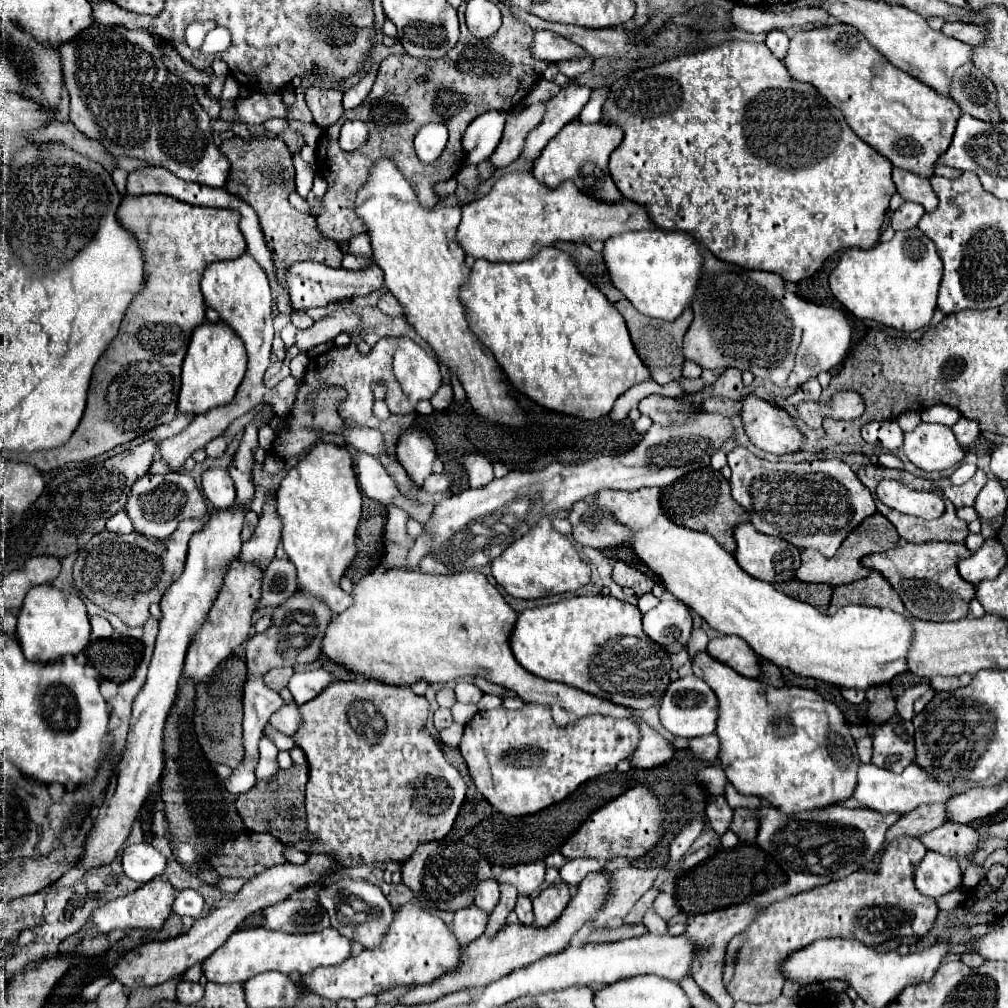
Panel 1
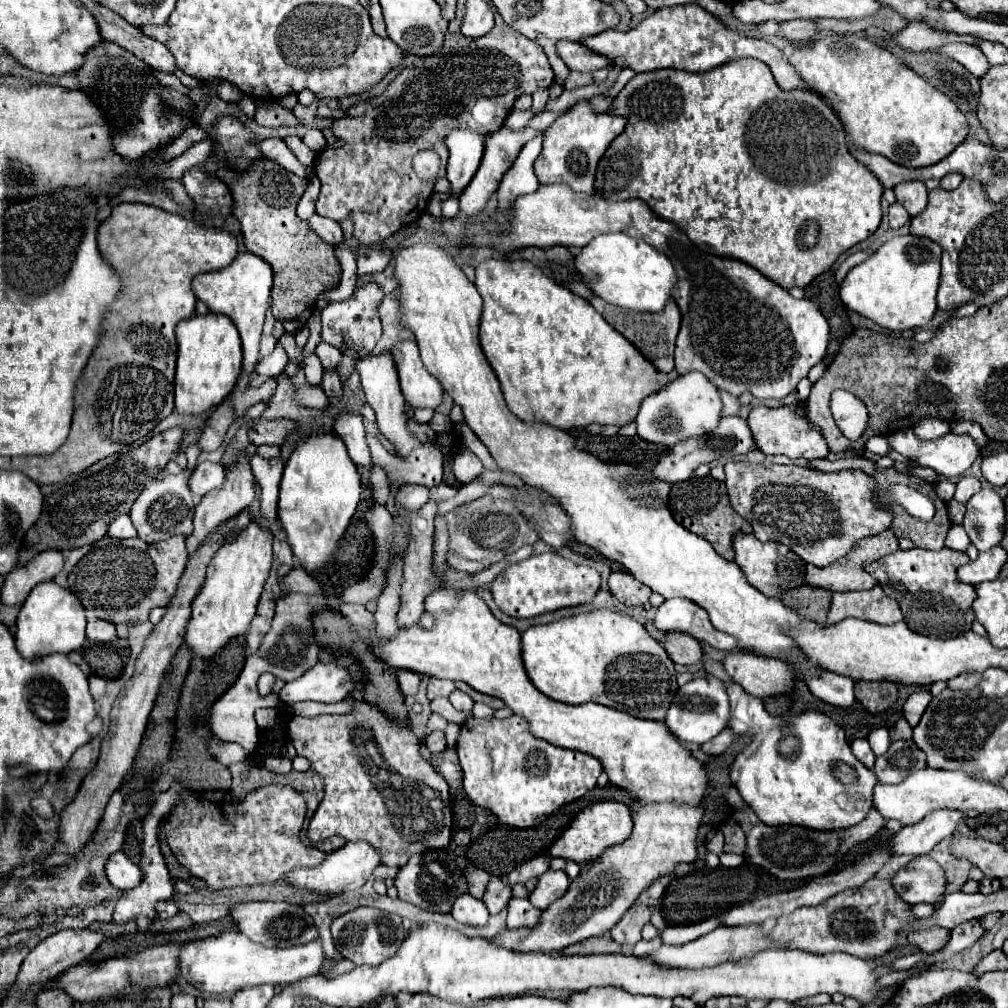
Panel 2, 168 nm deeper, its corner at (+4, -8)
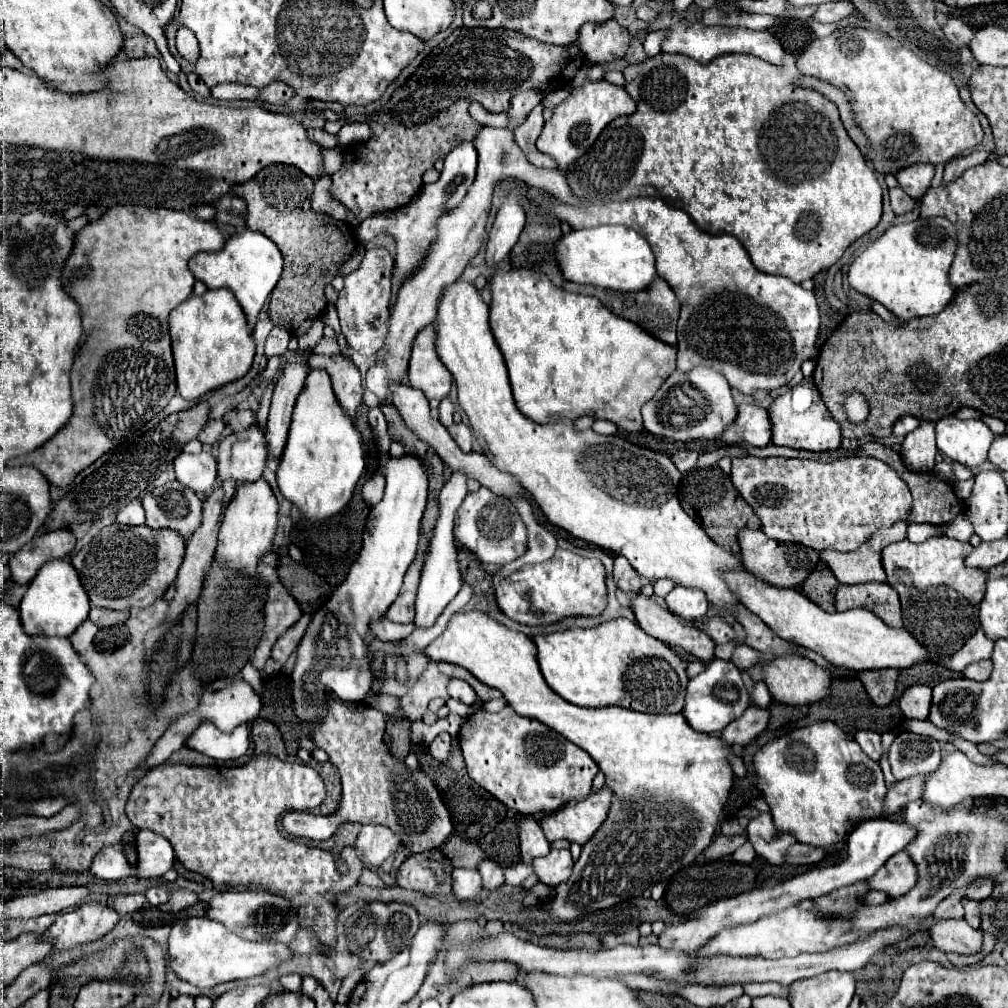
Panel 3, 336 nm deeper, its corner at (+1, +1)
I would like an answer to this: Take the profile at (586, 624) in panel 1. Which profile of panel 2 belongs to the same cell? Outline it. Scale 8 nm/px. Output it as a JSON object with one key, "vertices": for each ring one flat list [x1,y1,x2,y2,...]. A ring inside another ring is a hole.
{"vertices":[[591,610,549,624,537,624,521,634,523,664,531,682,549,698,565,704,597,702,645,720,663,720,673,702,677,682,675,668,665,648,635,618,613,610]]}

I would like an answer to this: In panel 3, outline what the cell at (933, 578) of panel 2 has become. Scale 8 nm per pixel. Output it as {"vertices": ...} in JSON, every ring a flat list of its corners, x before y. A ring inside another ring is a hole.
{"vertices":[[946,535,930,537,924,543,912,543,908,539,900,543,892,543,882,551,882,565,888,575,888,585,894,587,900,595,902,603,902,619,904,629,912,633,922,645,926,645,926,651,930,653,932,661,944,661,950,659,980,627,976,625,976,609,984,597,986,591,986,571,984,569,972,569,964,565,964,559,972,553,972,545,966,541,958,541]]}

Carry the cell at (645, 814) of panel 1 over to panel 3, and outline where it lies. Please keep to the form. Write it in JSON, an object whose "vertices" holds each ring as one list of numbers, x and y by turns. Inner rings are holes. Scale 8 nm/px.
{"vertices":[[602,787,600,791,590,793,586,799,570,801,560,811,542,817,540,825,548,843,568,839,570,843,584,845,606,819,612,795,614,793,610,789]]}

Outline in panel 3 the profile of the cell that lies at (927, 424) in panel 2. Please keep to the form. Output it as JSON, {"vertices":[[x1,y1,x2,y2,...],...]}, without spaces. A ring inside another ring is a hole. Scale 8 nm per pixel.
{"vertices":[[920,423,918,429,906,435,902,443,902,457,906,467,914,471,932,471,934,457,936,457,936,437,934,437,934,423]]}

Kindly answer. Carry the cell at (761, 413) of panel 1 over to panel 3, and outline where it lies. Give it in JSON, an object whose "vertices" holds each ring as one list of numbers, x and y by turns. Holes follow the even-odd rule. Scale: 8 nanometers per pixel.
{"vertices":[[804,379,792,391,774,399,768,413,772,419,774,445,786,445,792,449,806,449,806,451,832,451,838,449,842,443,840,425,830,417,830,411,826,409,816,385,810,379]]}

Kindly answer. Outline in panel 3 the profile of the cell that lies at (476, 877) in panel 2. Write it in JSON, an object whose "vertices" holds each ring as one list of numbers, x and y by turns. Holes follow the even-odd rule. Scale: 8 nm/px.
{"vertices":[[456,831,444,841,444,845,440,847,440,851,446,853,446,857,450,857,450,861,452,861,454,867,476,869,478,861,484,859,484,851,474,841,464,839]]}

